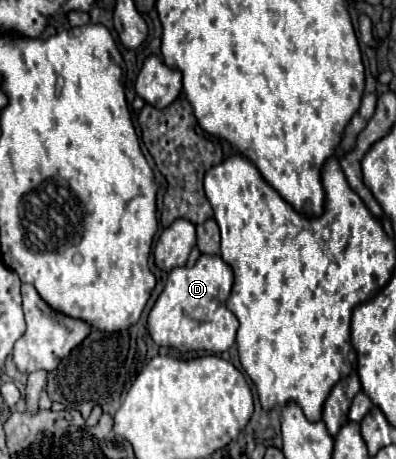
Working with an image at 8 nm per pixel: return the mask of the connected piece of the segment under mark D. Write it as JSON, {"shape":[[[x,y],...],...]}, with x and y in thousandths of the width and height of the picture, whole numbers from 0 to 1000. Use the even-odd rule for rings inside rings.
{"shape":[[[508,556],[487,582],[442,582],[427,595],[422,621],[376,682],[376,725],[407,756],[447,756],[457,765],[558,769],[593,747],[604,717],[598,691],[573,673],[573,651],[588,625],[588,586],[553,556]]]}

